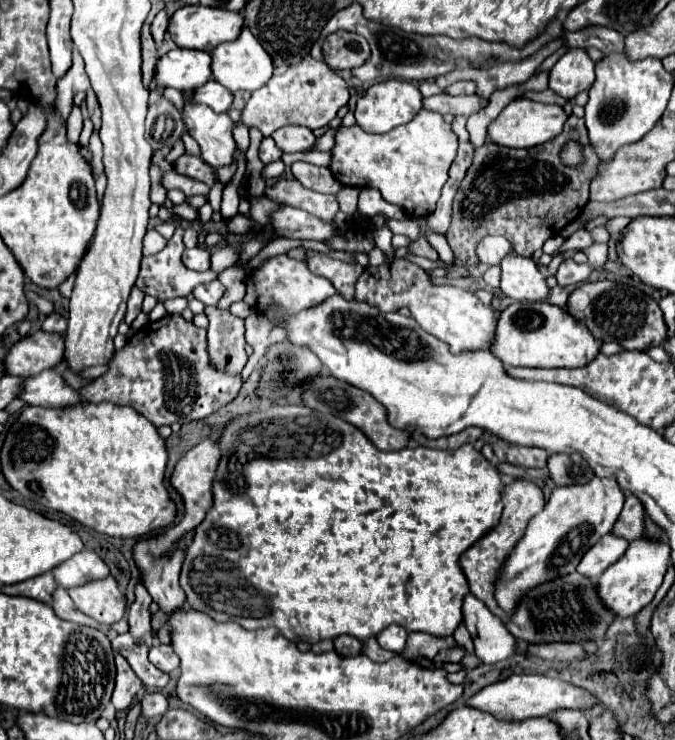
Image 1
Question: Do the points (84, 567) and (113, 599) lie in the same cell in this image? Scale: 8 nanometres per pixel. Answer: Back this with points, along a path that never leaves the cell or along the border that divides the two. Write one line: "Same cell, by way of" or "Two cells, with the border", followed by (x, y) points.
Two cells, with the border (68, 590), (72, 589), (73, 587), (86, 585), (86, 583), (90, 583), (91, 581), (105, 579), (105, 577), (108, 577), (110, 574)

